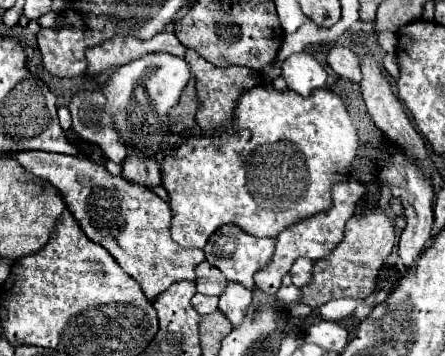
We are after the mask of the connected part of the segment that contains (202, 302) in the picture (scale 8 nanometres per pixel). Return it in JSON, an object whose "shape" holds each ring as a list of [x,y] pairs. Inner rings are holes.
{"shape":[[[195,294],[193,296],[193,308],[199,314],[211,314],[217,310],[217,296],[205,296],[205,294]]]}

